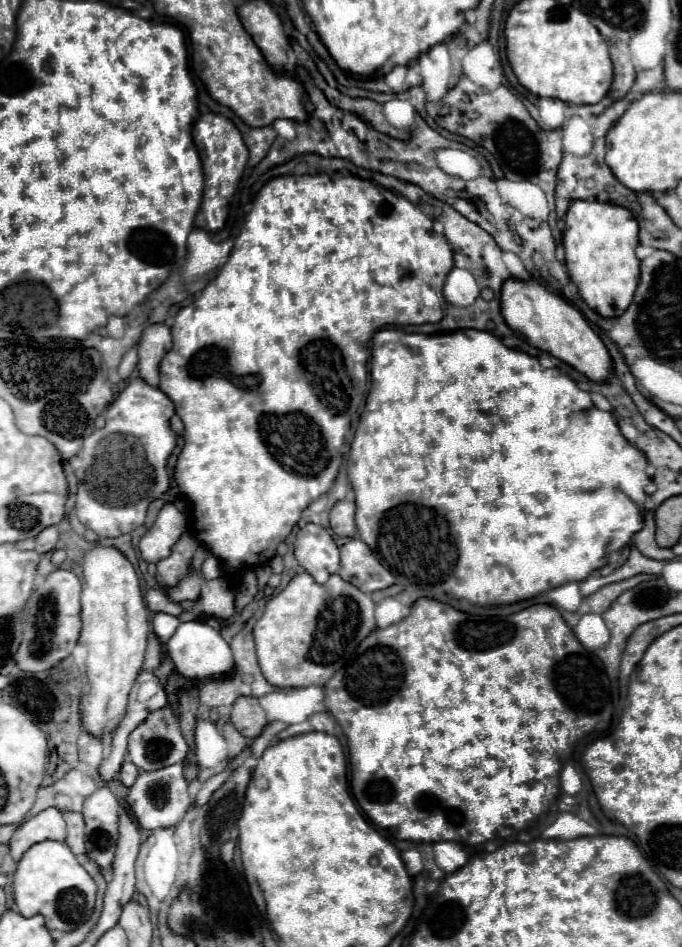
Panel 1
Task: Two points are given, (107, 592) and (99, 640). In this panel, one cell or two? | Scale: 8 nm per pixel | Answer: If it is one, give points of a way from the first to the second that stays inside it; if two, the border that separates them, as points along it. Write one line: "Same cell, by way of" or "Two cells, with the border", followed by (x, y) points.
Same cell, by way of (108, 616)

